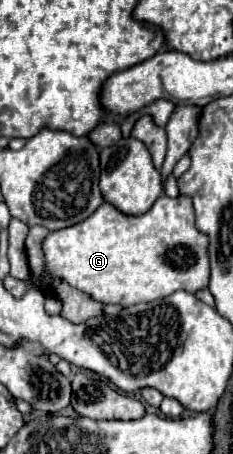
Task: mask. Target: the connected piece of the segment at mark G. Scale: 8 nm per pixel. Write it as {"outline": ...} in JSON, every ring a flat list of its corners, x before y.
{"outline":[[162,195,150,211,142,213,142,215,126,215,122,211,118,211,114,205,110,203,102,203,88,219,84,219,82,223,76,223,72,227,66,227,66,229,60,229,60,231,54,231,46,237,42,249,46,253,46,271,50,271,54,277,60,277,64,281,68,281,72,287,92,295,94,299,102,301,102,303,120,303,124,307,130,307,130,305,136,305,136,303,148,303,148,301,154,301,154,299,162,299,166,295,172,295,174,291,178,289,184,289,184,291,190,291,190,293,196,293,200,289,206,289,208,287,208,281,210,281,210,255,208,255,208,247,210,247,210,239,206,239,206,235,202,235,202,231,198,231,196,223,194,223,194,205,190,203,190,197,188,195,178,195,178,197,168,197,168,195]]}

